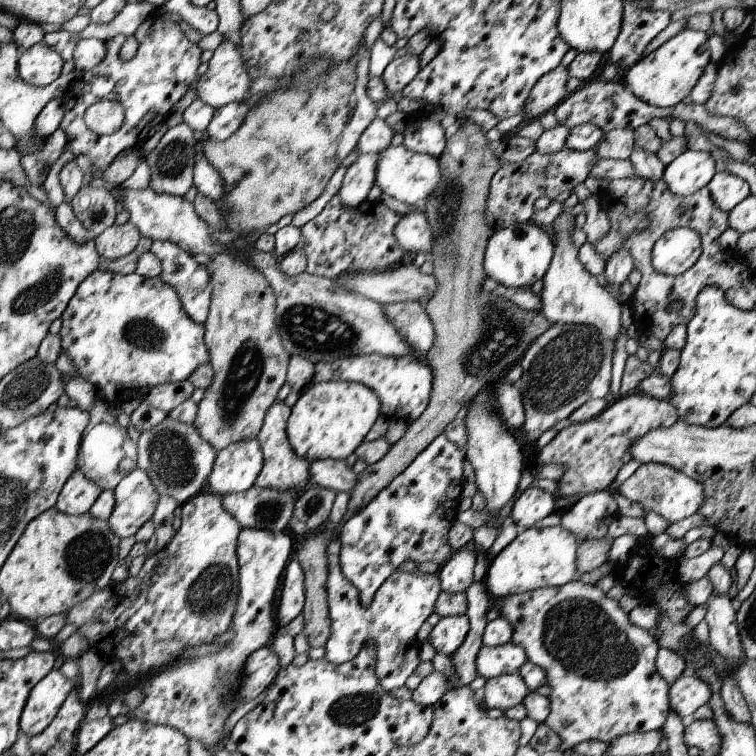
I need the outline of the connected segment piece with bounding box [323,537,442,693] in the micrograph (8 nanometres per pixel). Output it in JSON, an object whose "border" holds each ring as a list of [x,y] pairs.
{"border":[[[339,538],[329,542],[325,548],[327,554],[327,607],[331,618],[331,633],[325,648],[324,659],[332,664],[339,665],[352,660],[364,646],[364,642],[371,641],[375,645],[375,675],[380,681],[380,686],[386,692],[395,692],[405,684],[408,677],[415,672],[420,662],[418,651],[422,642],[416,638],[418,629],[430,614],[434,612],[435,602],[441,593],[441,582],[437,574],[429,575],[418,570],[416,574],[409,574],[400,569],[395,570],[374,593],[373,599],[369,604],[361,600],[359,590],[342,574],[340,568],[340,549]]]}

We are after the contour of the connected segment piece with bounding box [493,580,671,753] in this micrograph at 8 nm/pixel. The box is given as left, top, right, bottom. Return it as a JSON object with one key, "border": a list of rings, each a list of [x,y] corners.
{"border":[[[580,580],[570,581],[556,588],[546,587],[493,600],[493,607],[495,608],[496,605],[500,609],[500,616],[509,620],[514,629],[511,641],[524,648],[528,661],[537,664],[540,668],[545,670],[547,685],[551,688],[548,697],[550,699],[551,711],[544,723],[559,736],[561,746],[558,751],[569,753],[576,744],[580,744],[580,742],[584,740],[597,739],[610,743],[614,738],[618,738],[620,735],[633,732],[661,730],[663,724],[666,722],[667,716],[670,714],[671,708],[668,698],[670,686],[664,678],[662,678],[662,675],[658,672],[655,665],[657,652],[660,650],[659,644],[656,642],[654,636],[647,630],[634,626],[634,624],[629,621],[628,613],[624,612],[624,610],[618,606],[618,601],[608,598],[600,587],[597,585],[585,584]]]}

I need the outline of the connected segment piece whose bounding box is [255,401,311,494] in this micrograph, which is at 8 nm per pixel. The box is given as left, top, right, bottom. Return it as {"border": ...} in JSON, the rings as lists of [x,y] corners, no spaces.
{"border":[[[281,401],[270,407],[268,414],[265,416],[264,426],[257,436],[263,452],[263,465],[255,484],[260,488],[274,489],[281,493],[290,491],[295,494],[300,490],[304,490],[304,486],[310,480],[311,462],[299,457],[289,443],[286,430],[288,430],[288,420],[291,414],[292,408],[286,406],[284,401]]]}

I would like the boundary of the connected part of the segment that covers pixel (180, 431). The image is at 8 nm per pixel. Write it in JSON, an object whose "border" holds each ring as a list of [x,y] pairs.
{"border":[[[166,418],[164,425],[143,432],[137,442],[137,451],[137,468],[145,469],[159,494],[172,496],[178,506],[206,490],[217,455],[216,449],[200,436],[193,424],[170,418]]]}

